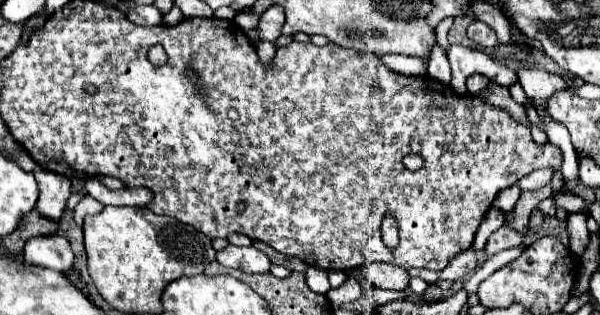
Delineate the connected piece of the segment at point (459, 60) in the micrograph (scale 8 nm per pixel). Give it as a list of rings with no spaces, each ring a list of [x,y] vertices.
[[[454,43],[446,49],[446,55],[448,55],[450,67],[452,67],[452,83],[450,85],[460,95],[470,95],[466,89],[466,79],[474,73],[481,73],[489,77],[491,82],[506,87],[510,87],[514,81],[518,81],[518,77],[512,69],[504,67],[502,63],[494,61],[490,55],[486,55],[482,51]]]

